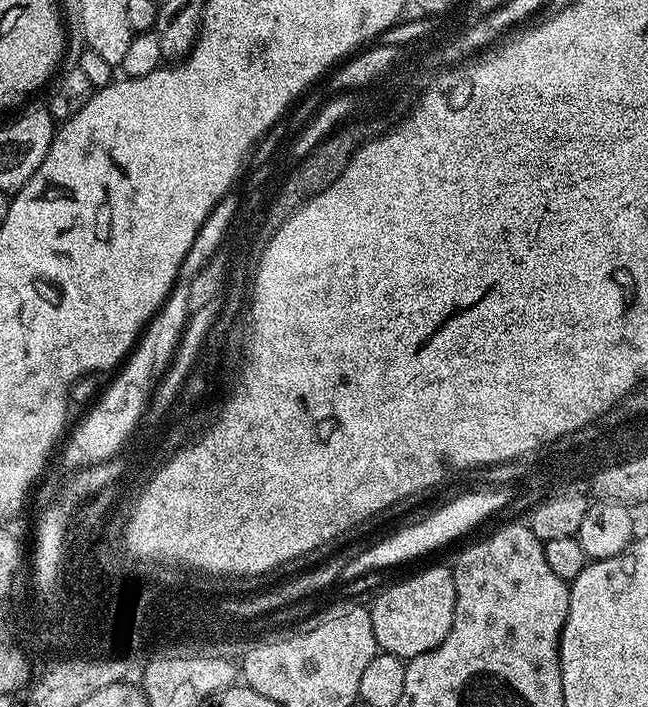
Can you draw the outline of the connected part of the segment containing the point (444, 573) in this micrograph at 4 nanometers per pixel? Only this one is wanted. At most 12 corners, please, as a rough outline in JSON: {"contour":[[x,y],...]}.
{"contour":[[452,568],[370,604],[376,647],[407,662],[450,634]]}

